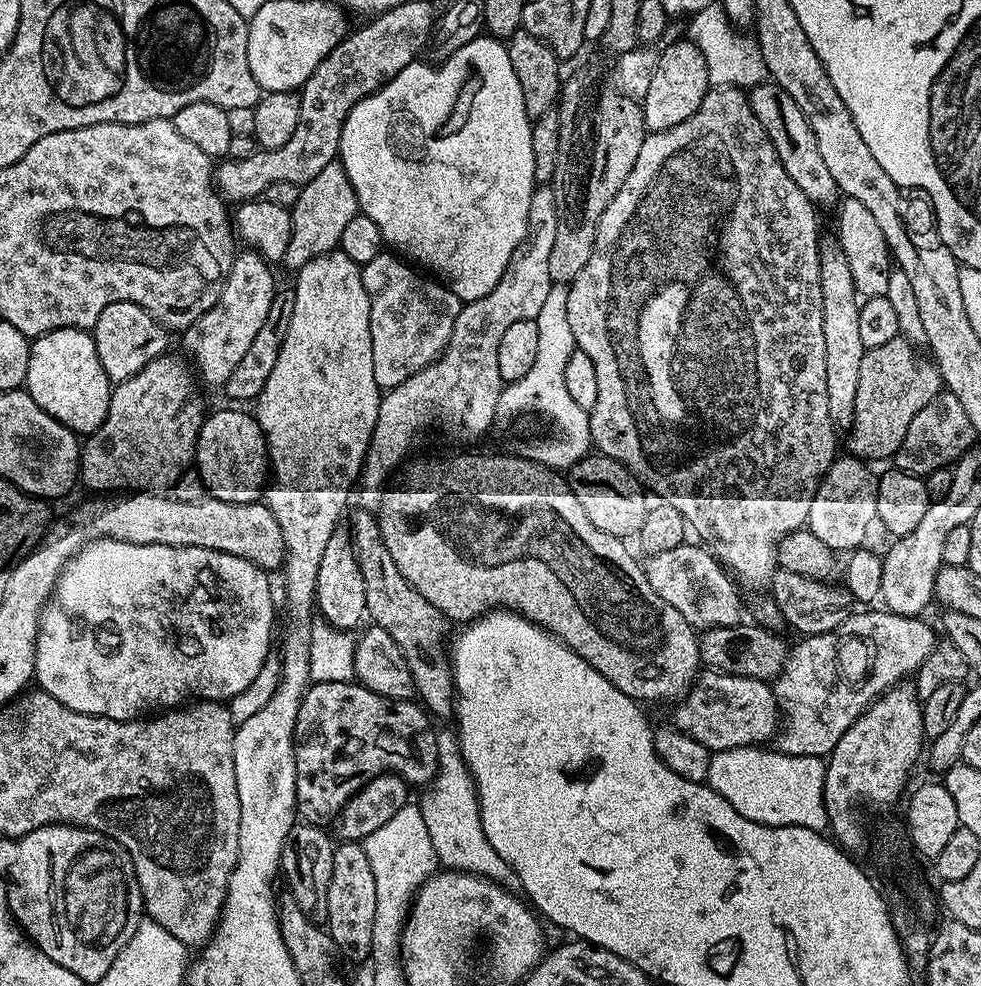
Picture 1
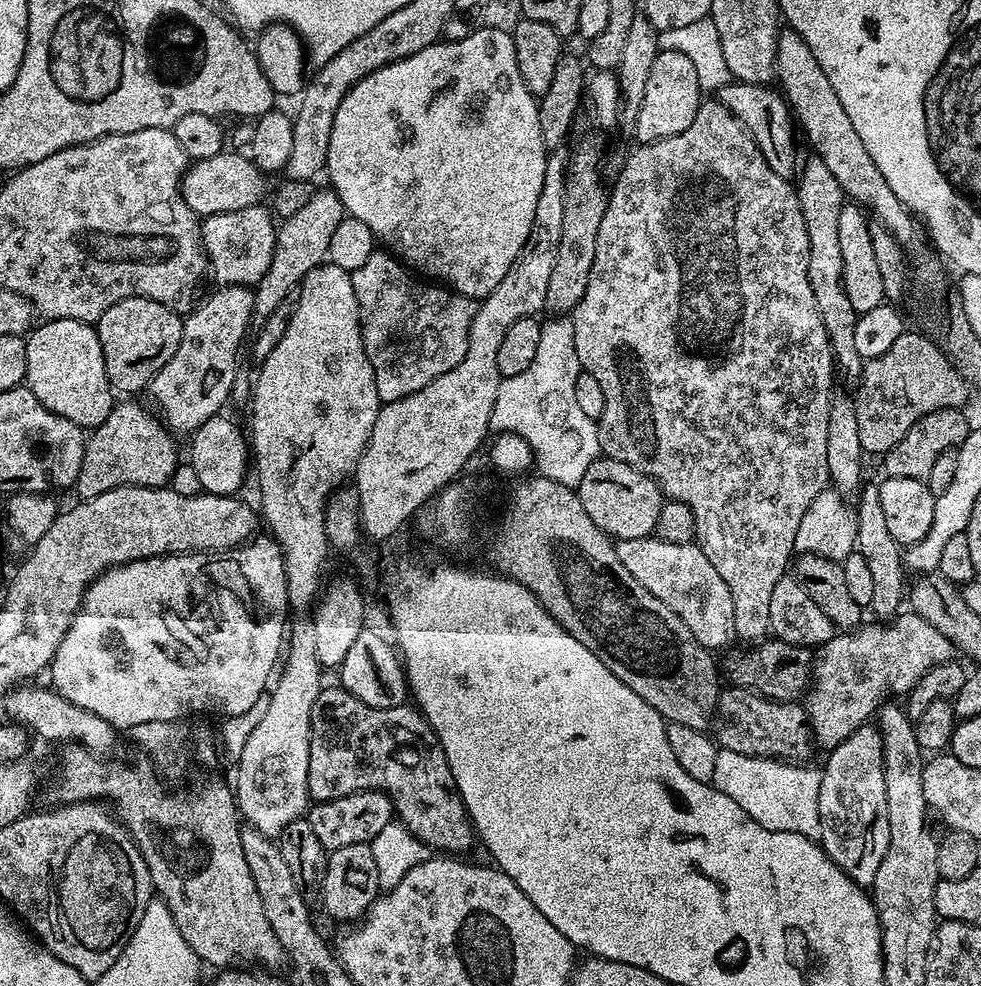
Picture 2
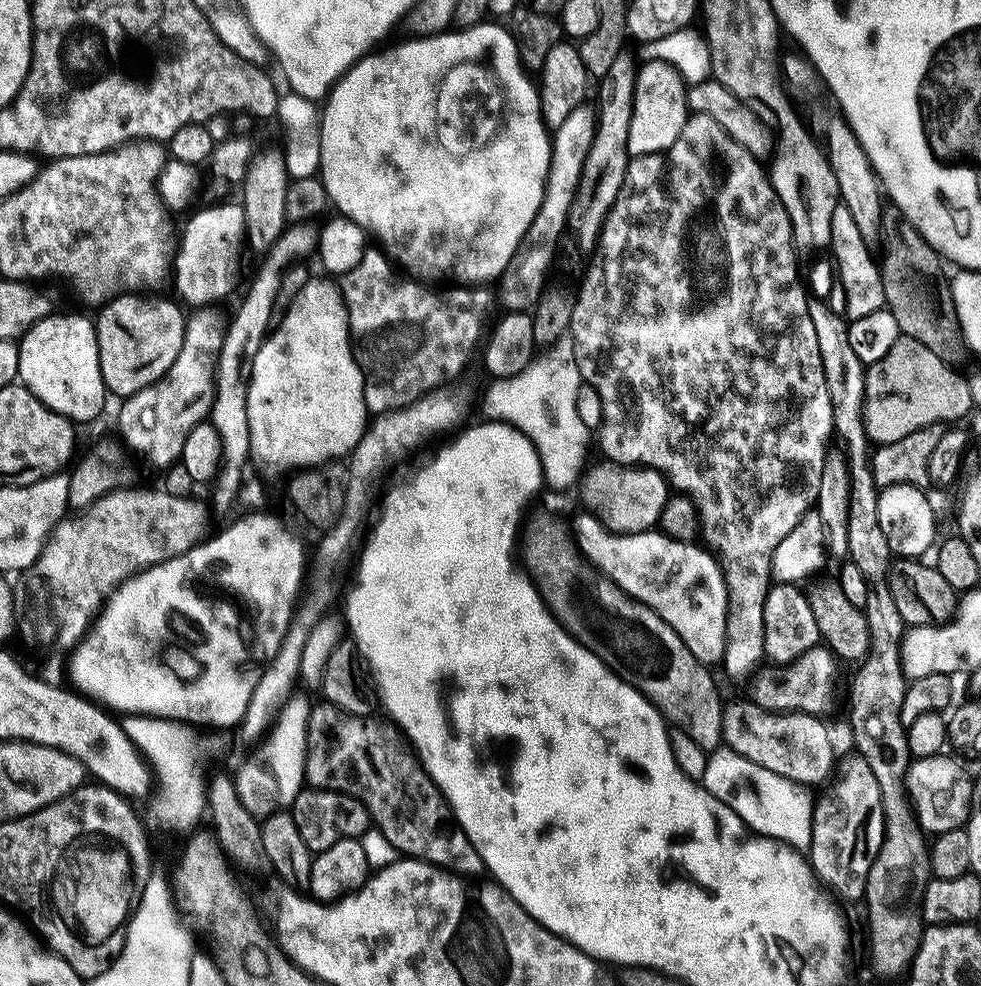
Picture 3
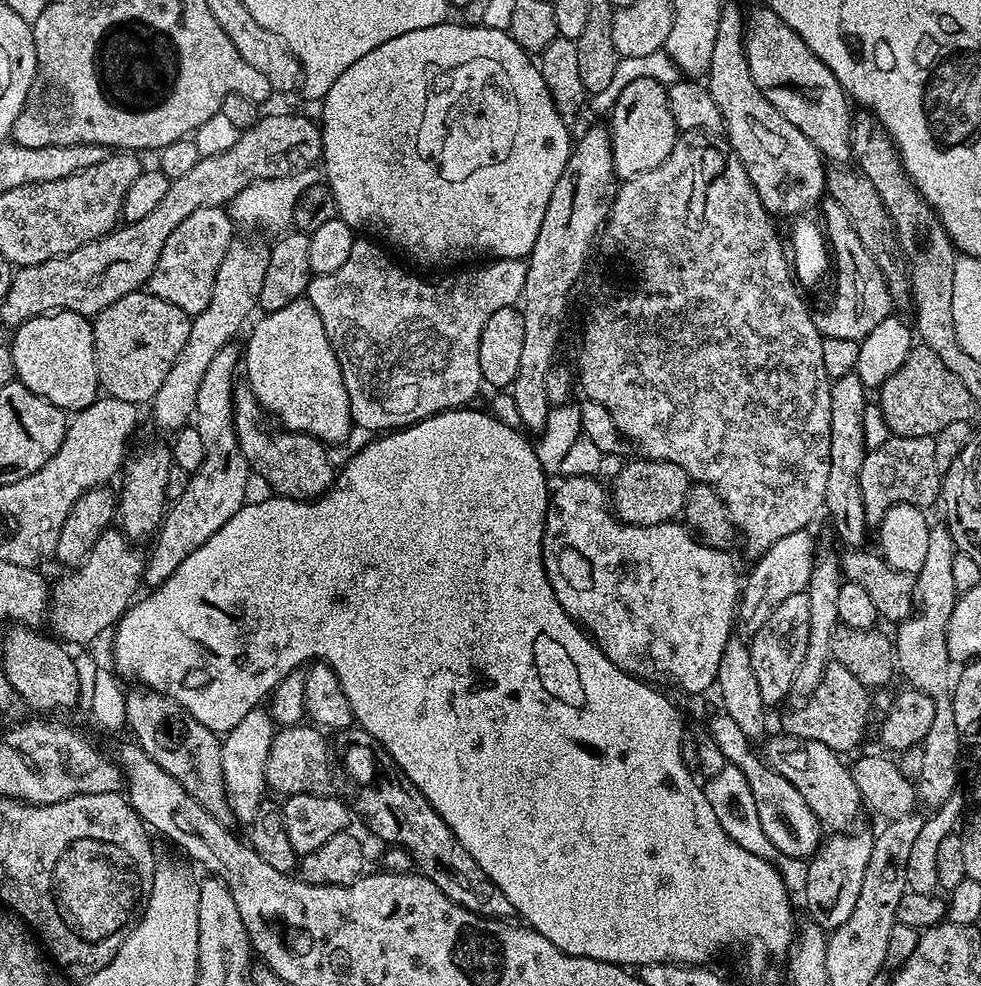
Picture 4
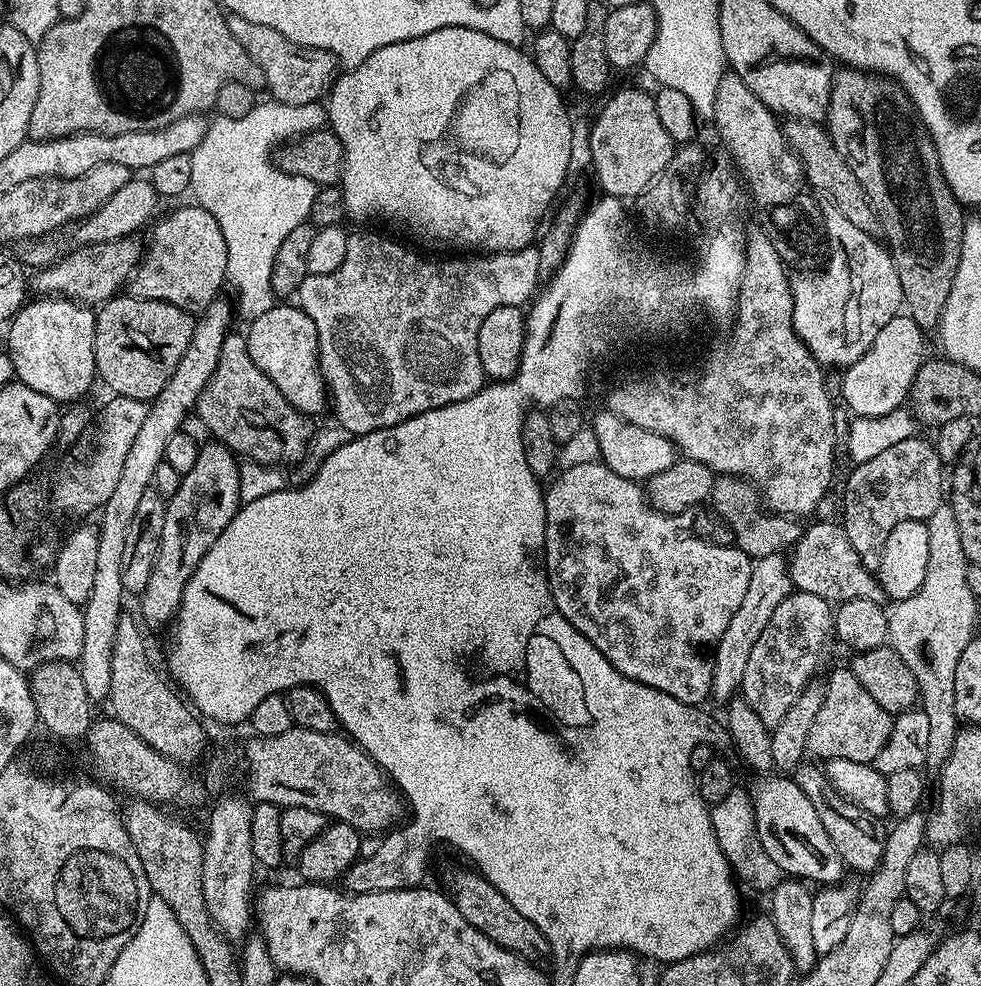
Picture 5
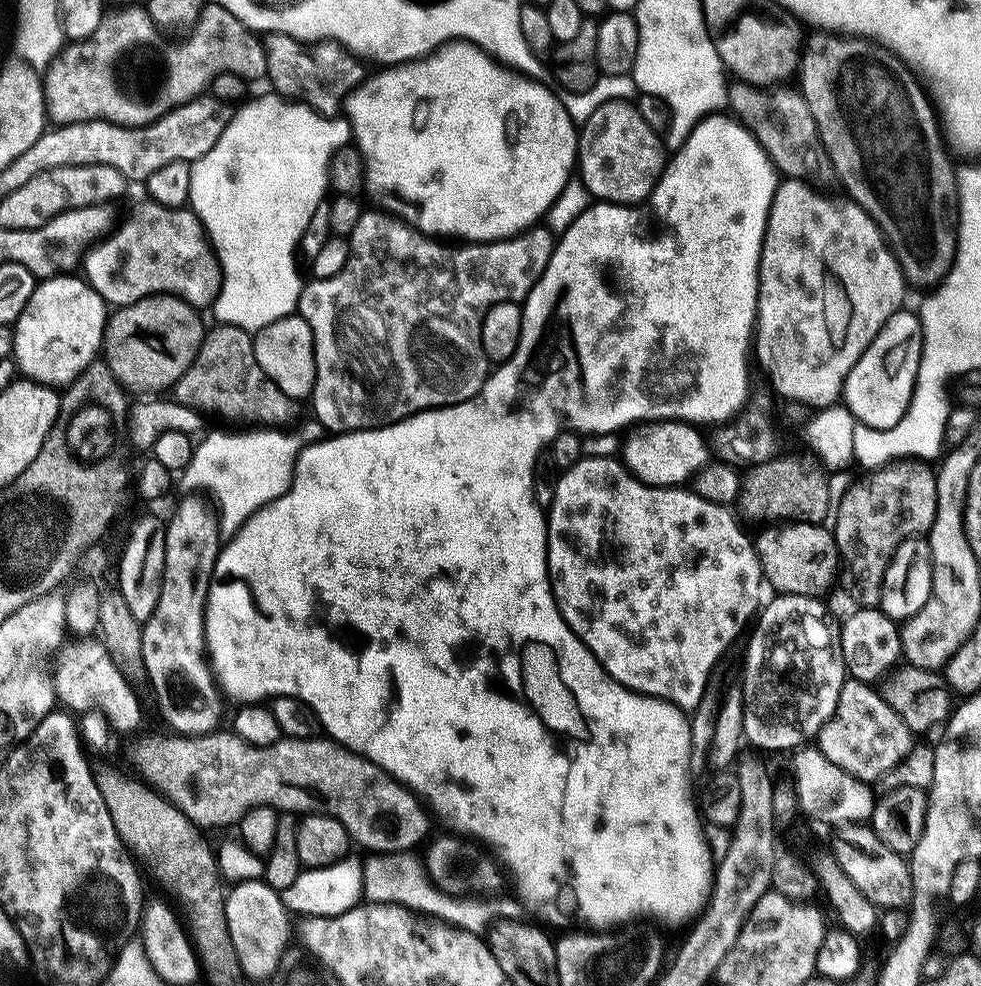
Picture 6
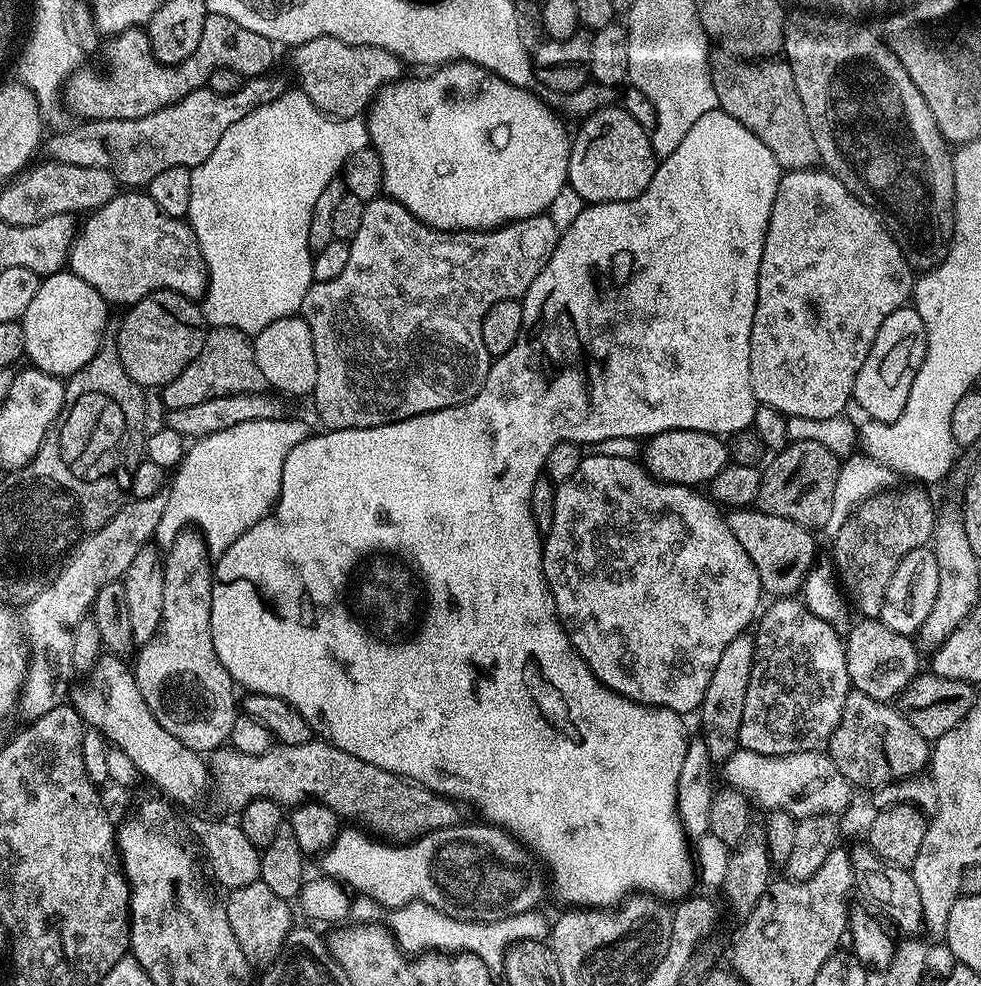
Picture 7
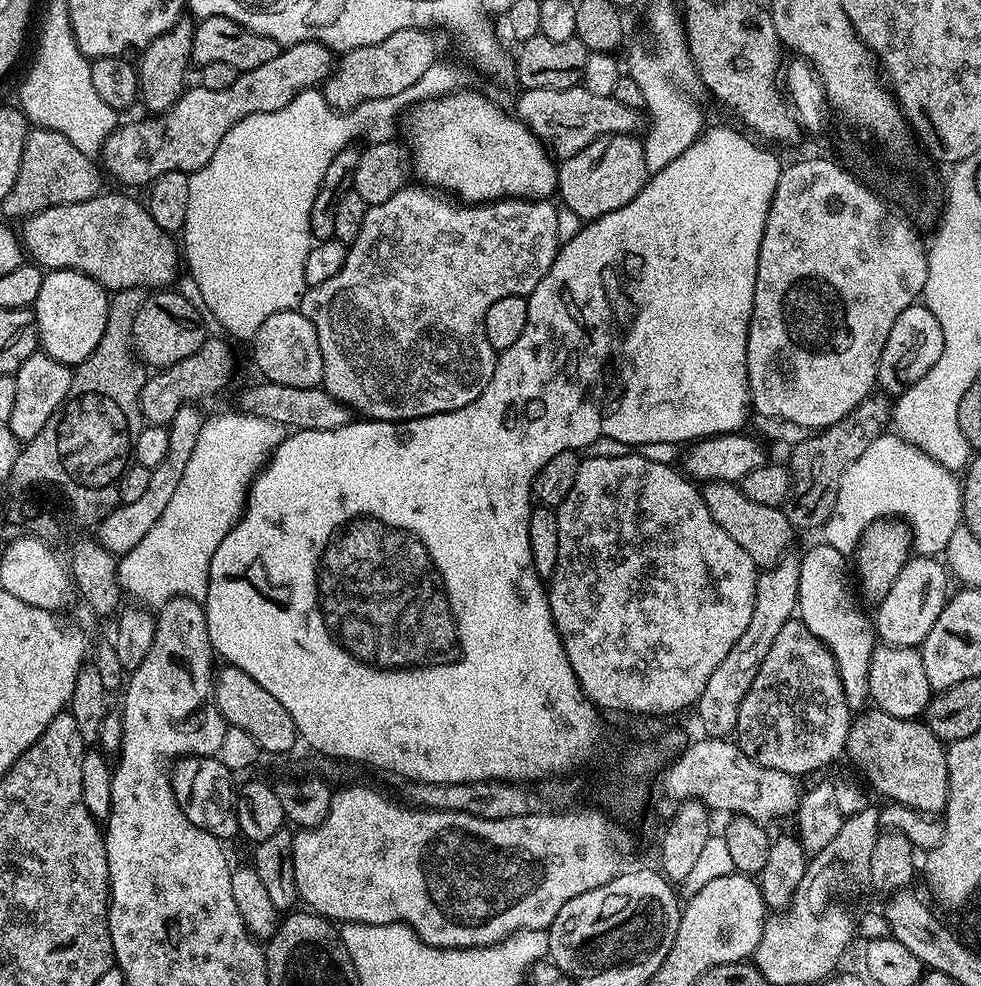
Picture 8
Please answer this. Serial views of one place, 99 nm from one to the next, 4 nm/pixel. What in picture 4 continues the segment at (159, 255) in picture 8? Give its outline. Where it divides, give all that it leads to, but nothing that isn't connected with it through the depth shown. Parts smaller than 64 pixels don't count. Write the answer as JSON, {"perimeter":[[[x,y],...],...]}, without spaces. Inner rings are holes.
{"perimeter":[[[223,207],[194,210],[194,214],[190,214],[190,218],[186,218],[170,238],[166,238],[166,246],[162,246],[162,254],[146,285],[147,291],[178,306],[178,310],[188,313],[189,317],[196,317],[206,309],[215,275],[234,239],[232,228],[234,221]]]}

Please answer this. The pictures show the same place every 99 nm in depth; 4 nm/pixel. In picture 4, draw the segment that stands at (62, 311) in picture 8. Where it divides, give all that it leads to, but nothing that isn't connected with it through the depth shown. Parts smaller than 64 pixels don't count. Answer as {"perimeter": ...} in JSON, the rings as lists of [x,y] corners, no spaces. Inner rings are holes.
{"perimeter":[[[50,312],[21,324],[13,336],[16,337],[10,341],[10,347],[19,383],[65,410],[79,410],[98,399],[100,375],[96,372],[96,351],[89,317],[79,316],[76,312]]]}

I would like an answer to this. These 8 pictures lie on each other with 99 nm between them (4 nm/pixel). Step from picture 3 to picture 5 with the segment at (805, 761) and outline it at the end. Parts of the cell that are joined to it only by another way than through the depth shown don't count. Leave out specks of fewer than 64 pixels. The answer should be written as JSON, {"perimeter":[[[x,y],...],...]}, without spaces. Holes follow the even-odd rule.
{"perimeter":[[[808,762],[801,763],[794,772],[794,779],[810,802],[818,812],[819,821],[825,826],[826,834],[837,847],[837,852],[849,869],[863,874],[871,874],[876,871],[880,859],[884,853],[885,829],[880,829],[881,821],[872,816],[866,810],[847,800],[832,787],[823,767],[815,768]]]}

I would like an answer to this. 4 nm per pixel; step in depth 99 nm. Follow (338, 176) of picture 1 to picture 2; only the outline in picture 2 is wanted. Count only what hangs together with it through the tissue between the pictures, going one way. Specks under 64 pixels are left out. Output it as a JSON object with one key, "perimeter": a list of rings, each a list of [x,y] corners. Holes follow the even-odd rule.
{"perimeter":[[[331,190],[313,191],[310,202],[298,210],[298,214],[287,217],[279,225],[276,233],[276,249],[274,258],[270,262],[270,270],[255,285],[256,311],[255,315],[268,316],[288,295],[293,295],[294,289],[303,280],[304,276],[317,268],[319,264],[325,263],[330,246],[330,238],[334,235],[334,229],[338,222],[344,220],[346,213],[342,202]]]}

